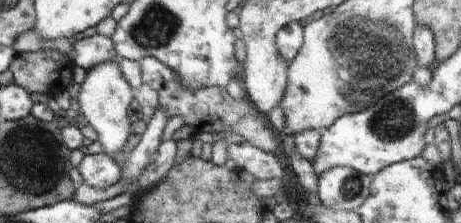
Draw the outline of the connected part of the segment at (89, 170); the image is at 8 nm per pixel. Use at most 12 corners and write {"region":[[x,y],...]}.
{"region":[[107,153],[87,154],[77,166],[84,183],[97,190],[122,178]]}

